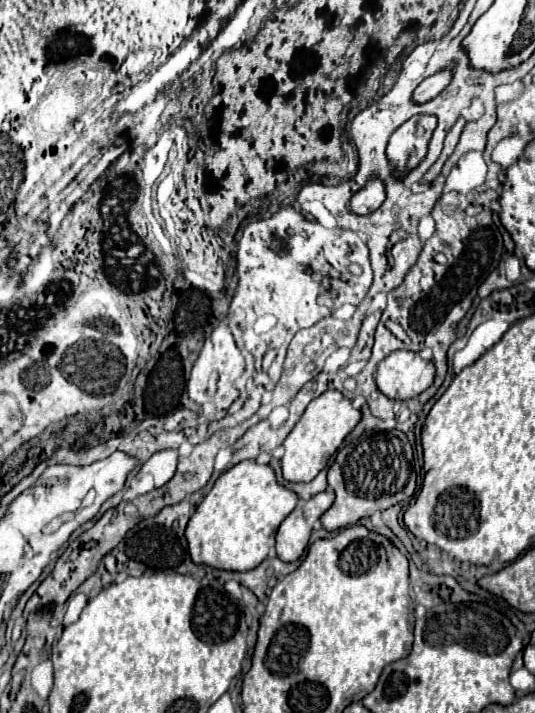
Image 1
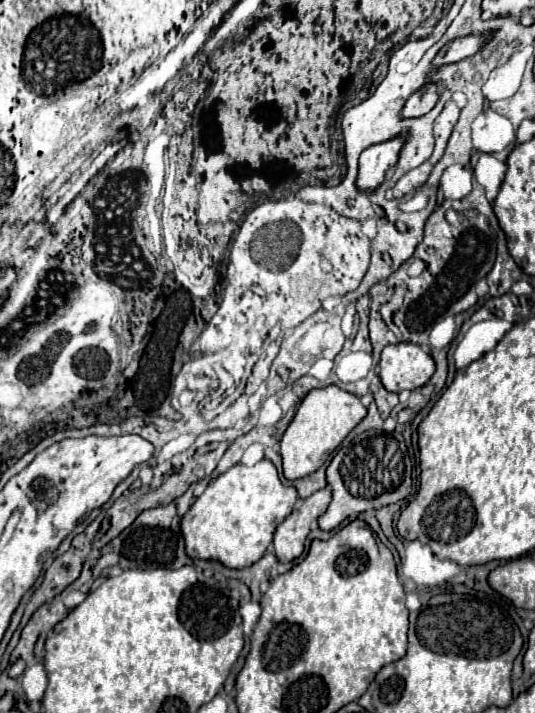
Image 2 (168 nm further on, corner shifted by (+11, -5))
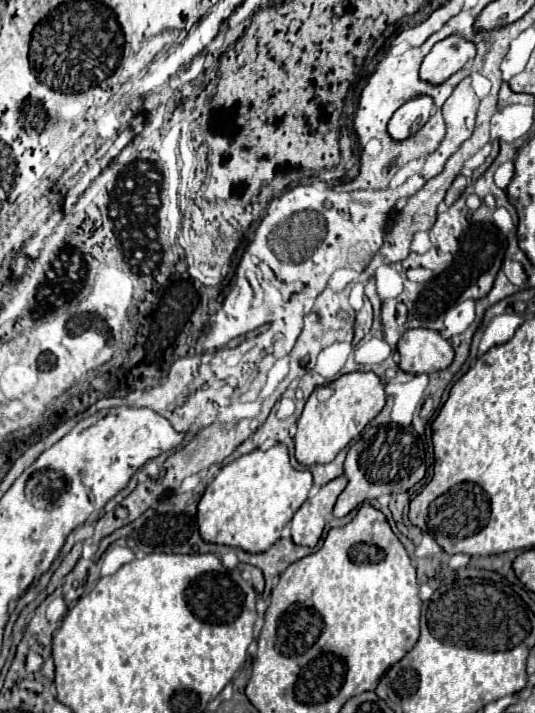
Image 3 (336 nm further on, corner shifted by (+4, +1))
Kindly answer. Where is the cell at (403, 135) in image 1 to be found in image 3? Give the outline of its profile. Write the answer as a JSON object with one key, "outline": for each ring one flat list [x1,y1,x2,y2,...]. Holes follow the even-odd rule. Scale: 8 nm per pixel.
{"outline":[[452,34,434,44,422,62,420,78,432,84,444,82,476,56,476,44,462,34]]}

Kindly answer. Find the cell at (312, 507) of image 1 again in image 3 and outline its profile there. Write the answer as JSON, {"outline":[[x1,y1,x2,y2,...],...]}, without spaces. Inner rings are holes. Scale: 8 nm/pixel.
{"outline":[[340,476,326,486,318,490,318,494,310,496,294,514,290,528,292,528,292,540,302,546,316,546,324,526,326,526,326,516,332,512,340,492,346,488,348,480,346,476]]}

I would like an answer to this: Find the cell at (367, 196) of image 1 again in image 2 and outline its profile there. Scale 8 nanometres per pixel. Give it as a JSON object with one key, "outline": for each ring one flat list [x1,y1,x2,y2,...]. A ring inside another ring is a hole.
{"outline":[[391,140,383,144,375,144,367,148,359,158,359,174,357,174,357,190,363,194,369,194,377,190,385,182,385,174,391,166,397,164,399,150,403,146,403,140]]}

